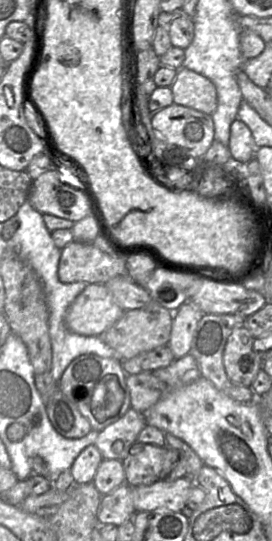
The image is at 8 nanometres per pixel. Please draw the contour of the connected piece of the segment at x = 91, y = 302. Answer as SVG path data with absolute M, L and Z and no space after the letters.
M87 284L68 308L65 323L68 329L76 334L100 336L116 323L124 312L104 284Z

